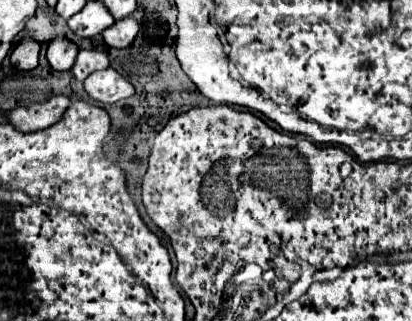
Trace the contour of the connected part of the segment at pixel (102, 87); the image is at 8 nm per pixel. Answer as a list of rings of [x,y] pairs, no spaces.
[[[114,67],[92,73],[84,81],[84,87],[86,87],[90,99],[100,101],[100,103],[116,103],[120,99],[134,95],[134,85]]]

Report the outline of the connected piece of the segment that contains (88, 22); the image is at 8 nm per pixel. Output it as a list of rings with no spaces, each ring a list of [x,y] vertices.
[[[88,1],[82,11],[78,11],[68,19],[68,27],[80,37],[94,37],[112,23],[114,17],[110,15],[110,11],[104,7],[102,1]]]

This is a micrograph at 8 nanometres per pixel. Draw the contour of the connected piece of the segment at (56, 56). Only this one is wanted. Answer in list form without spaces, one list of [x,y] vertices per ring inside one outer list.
[[[64,37],[52,39],[50,45],[48,45],[48,53],[46,53],[48,63],[56,71],[68,71],[68,69],[72,69],[76,55],[78,55],[78,45],[72,43],[70,39],[64,39]]]

